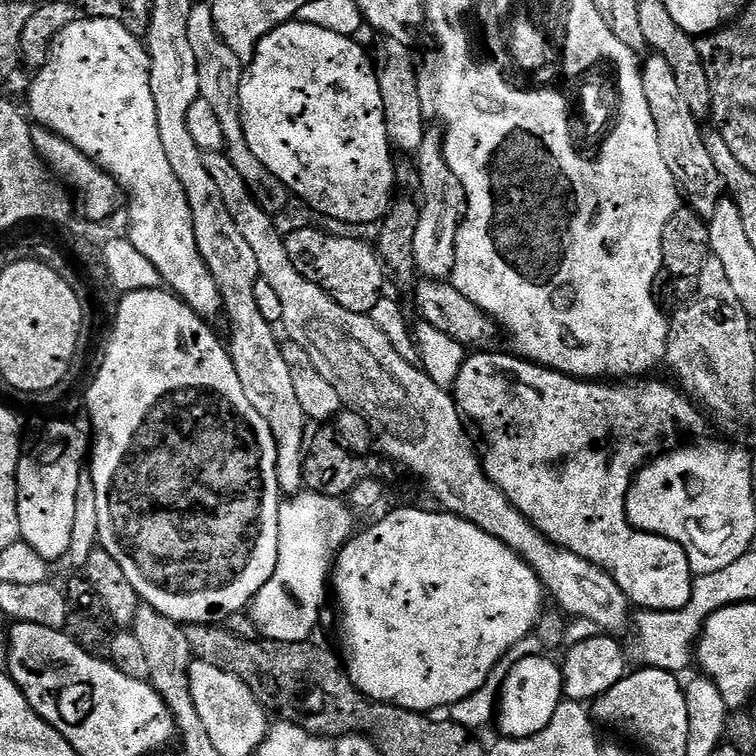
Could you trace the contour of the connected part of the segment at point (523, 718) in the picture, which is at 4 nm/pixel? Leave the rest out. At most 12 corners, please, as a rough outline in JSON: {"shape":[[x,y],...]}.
{"shape":[[522,659],[499,695],[507,739],[532,737],[564,699],[563,669]]}

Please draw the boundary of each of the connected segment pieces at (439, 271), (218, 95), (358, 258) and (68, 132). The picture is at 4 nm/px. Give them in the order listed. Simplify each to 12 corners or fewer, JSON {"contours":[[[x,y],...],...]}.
{"contours":[[[425,131],[415,153],[421,218],[414,262],[447,281],[468,199],[444,157]],[[193,3],[186,38],[200,99],[222,126],[230,166],[263,208],[290,201],[254,158],[242,130],[246,75],[214,26],[211,3]],[[320,228],[284,236],[294,270],[367,316],[385,295],[377,249]],[[77,18],[31,119],[120,185],[130,239],[204,320],[224,303],[162,150],[148,49]]]}

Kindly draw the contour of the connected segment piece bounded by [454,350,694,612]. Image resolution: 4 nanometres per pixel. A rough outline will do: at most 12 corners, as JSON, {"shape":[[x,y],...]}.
{"shape":[[506,353],[454,385],[484,472],[629,605],[690,602],[690,558],[628,520],[679,430],[671,383]]}

